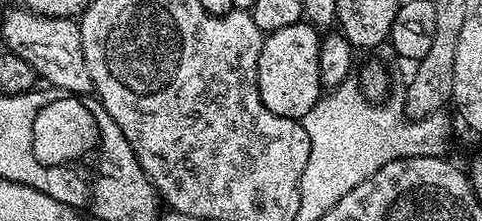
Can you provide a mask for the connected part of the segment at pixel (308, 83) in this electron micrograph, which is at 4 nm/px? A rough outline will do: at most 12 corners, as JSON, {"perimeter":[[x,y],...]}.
{"perimeter":[[305,20],[265,34],[268,111],[301,119],[324,90],[320,33]]}

